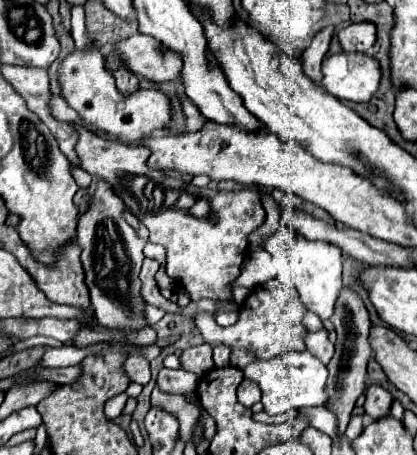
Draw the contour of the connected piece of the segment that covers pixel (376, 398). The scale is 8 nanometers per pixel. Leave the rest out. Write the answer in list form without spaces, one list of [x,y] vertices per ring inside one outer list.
[[[376,383],[368,385],[364,395],[366,395],[364,409],[372,419],[380,419],[380,417],[388,415],[388,409],[390,409],[390,403],[392,403],[392,395],[382,385],[376,385]]]

